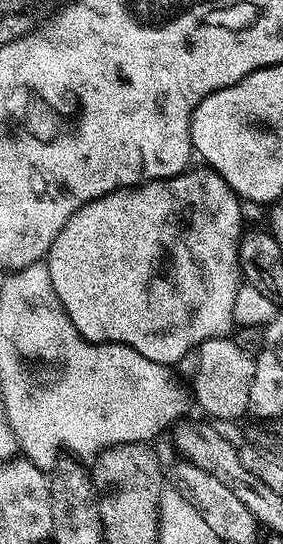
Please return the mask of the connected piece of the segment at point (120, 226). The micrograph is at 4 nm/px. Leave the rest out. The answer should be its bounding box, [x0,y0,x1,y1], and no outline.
[44,168,244,367]

